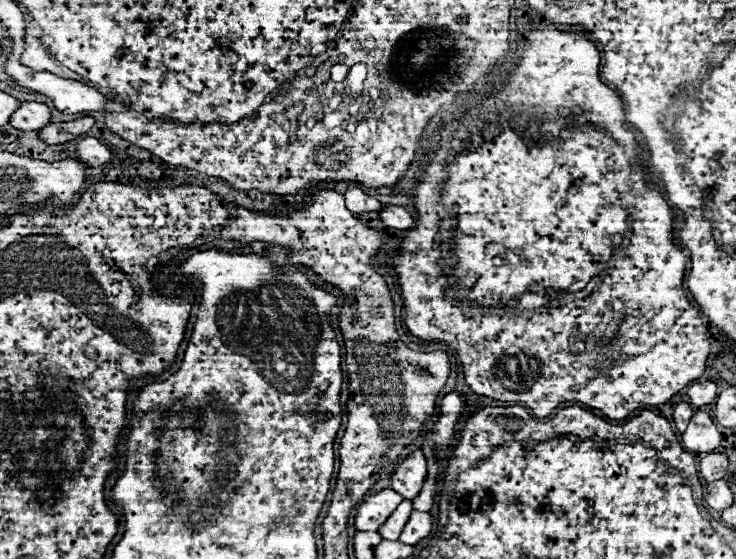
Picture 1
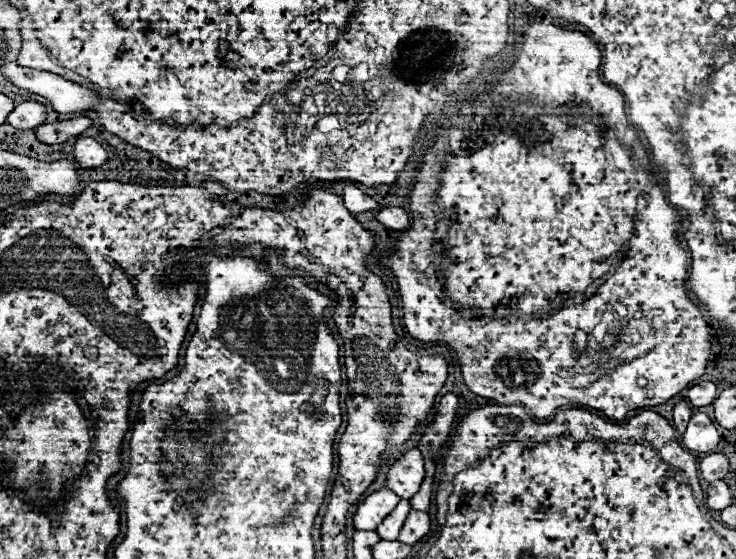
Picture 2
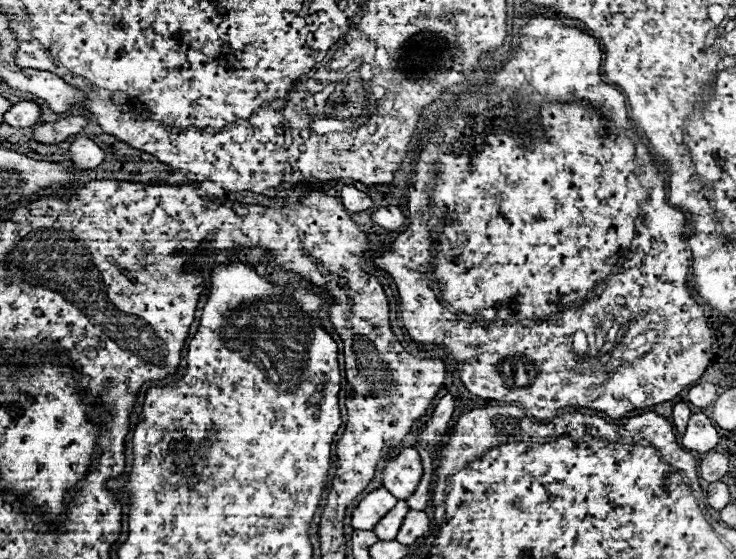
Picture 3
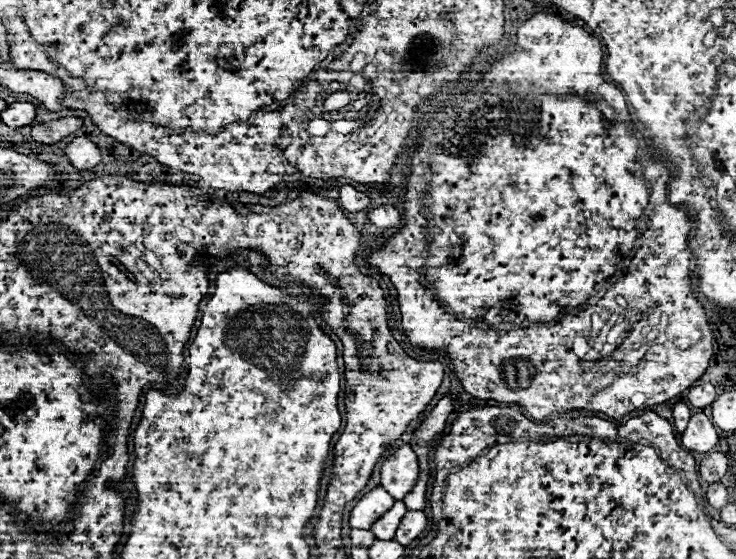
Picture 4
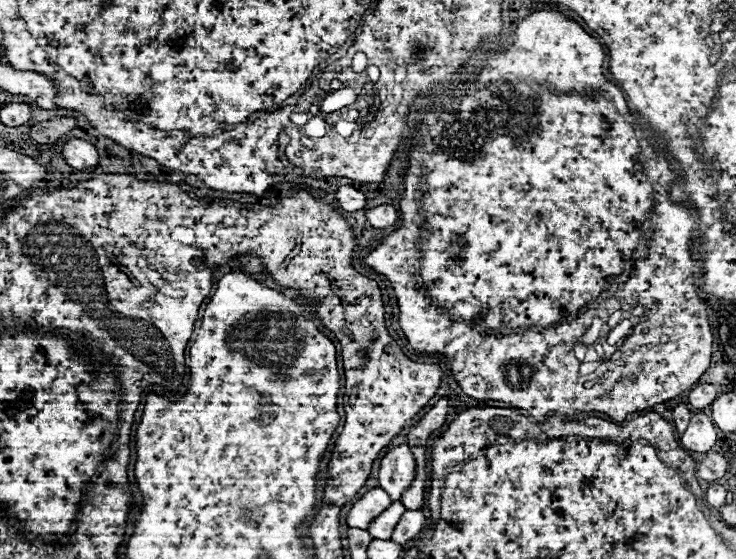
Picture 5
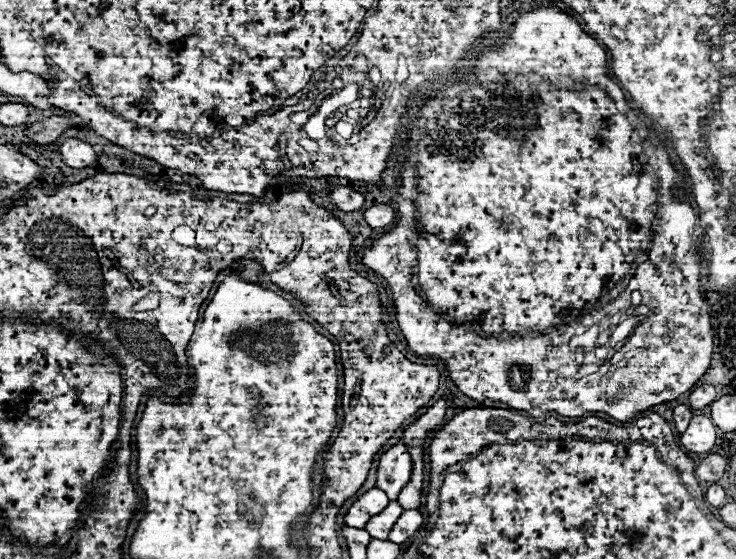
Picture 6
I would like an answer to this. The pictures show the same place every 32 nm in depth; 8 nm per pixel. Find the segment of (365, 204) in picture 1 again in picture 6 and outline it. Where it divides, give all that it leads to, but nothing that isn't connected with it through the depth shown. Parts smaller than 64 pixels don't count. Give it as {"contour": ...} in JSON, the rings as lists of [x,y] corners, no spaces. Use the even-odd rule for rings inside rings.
{"contour":[[[338,186],[330,194],[330,200],[342,212],[354,212],[354,210],[360,210],[364,206],[364,196],[350,186]]]}

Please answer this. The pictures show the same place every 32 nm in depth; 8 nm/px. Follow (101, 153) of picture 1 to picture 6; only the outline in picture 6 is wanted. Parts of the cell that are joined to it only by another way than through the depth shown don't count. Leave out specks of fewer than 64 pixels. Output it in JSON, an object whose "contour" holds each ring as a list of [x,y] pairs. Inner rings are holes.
{"contour":[[[70,138],[62,144],[62,160],[76,170],[82,170],[86,166],[92,166],[96,162],[96,152],[92,148],[92,144],[82,142],[78,138]]]}

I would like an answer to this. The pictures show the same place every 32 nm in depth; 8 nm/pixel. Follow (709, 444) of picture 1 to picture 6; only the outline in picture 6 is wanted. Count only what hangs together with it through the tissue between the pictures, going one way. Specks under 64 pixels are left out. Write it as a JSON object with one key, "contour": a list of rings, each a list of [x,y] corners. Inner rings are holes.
{"contour":[[[694,416],[690,420],[688,430],[680,436],[680,444],[696,454],[710,452],[714,442],[716,442],[716,426],[706,416]]]}

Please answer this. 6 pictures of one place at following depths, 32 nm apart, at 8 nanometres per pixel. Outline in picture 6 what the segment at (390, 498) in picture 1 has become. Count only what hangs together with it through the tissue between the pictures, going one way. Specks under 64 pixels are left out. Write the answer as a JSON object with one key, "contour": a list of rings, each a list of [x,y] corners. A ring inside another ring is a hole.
{"contour":[[[372,488],[372,490],[368,490],[364,496],[360,496],[354,504],[352,504],[352,508],[348,510],[348,514],[346,514],[346,526],[352,526],[352,528],[366,528],[366,522],[372,518],[372,516],[376,516],[376,514],[380,514],[386,506],[390,504],[390,500],[388,500],[388,496],[386,496],[386,492],[382,492],[380,488]]]}

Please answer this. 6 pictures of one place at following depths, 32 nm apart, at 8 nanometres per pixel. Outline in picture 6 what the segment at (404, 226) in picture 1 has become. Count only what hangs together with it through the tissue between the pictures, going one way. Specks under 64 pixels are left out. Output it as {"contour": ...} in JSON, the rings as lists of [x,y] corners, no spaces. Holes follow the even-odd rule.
{"contour":[[[376,204],[372,208],[366,208],[364,218],[372,228],[386,228],[396,222],[396,212],[388,204]]]}

